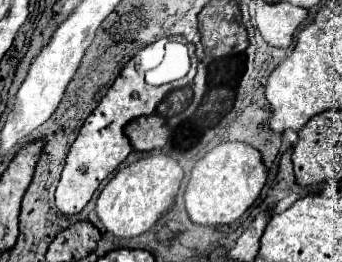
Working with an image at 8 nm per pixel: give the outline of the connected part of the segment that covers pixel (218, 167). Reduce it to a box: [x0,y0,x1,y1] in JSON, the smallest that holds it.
[185,142,267,226]

